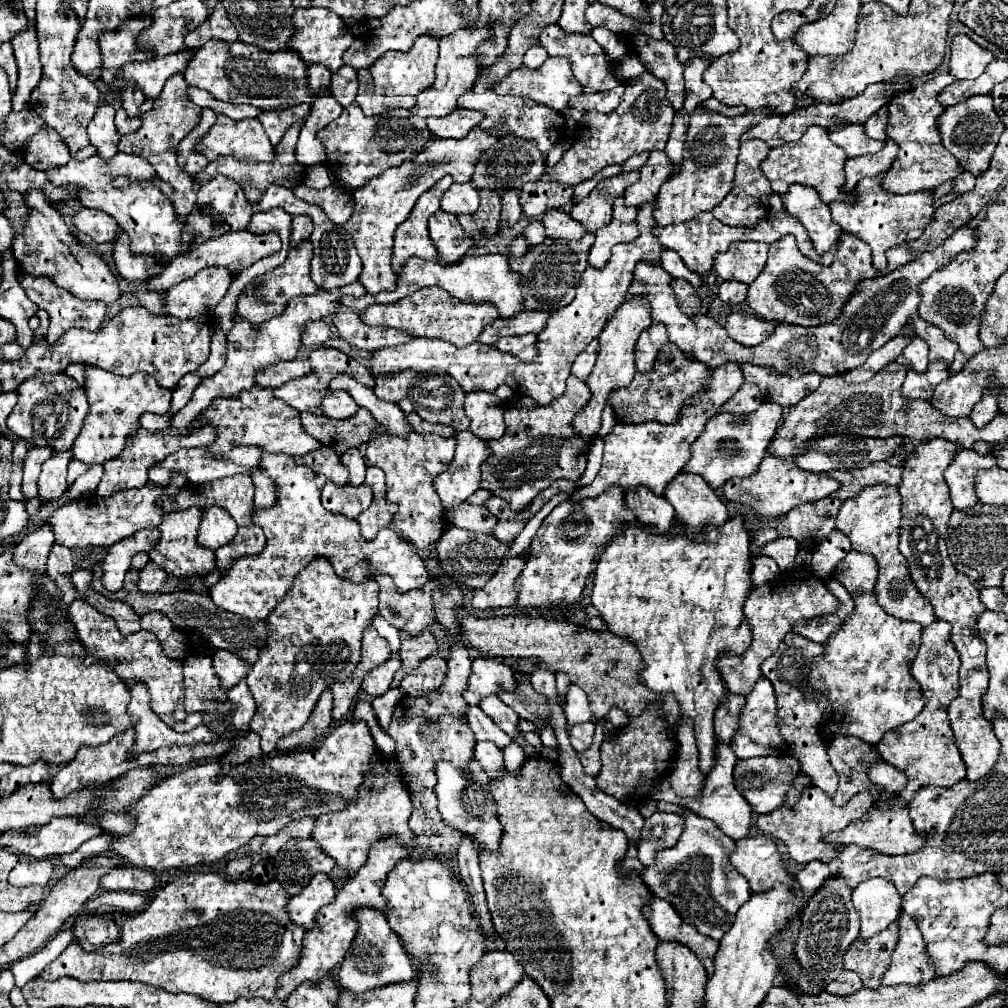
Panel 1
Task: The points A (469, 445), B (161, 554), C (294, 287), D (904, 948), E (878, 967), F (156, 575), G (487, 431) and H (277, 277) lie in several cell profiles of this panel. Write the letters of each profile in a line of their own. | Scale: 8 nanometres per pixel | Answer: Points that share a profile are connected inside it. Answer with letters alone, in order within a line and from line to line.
A
B
C H
D
E
F
G

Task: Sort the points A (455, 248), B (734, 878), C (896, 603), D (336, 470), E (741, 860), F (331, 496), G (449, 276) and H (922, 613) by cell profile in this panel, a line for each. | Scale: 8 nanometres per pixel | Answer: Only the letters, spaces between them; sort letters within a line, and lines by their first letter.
A
B
C H
D
E
F
G

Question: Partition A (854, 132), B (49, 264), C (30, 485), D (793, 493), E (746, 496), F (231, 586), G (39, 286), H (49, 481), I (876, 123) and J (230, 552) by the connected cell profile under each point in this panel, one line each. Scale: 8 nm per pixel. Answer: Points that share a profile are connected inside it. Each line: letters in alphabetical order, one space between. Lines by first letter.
A
B
C
D E
F
G
H
I
J

